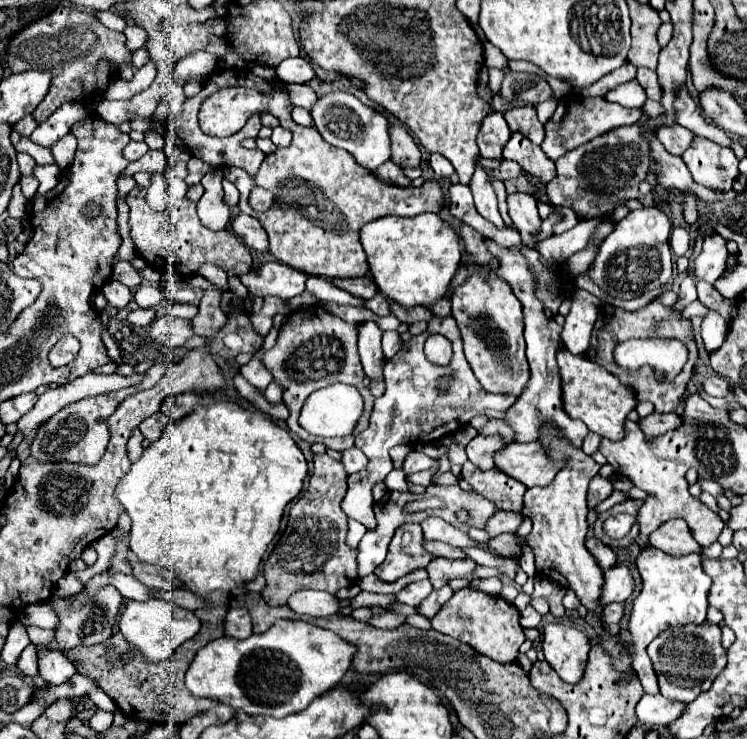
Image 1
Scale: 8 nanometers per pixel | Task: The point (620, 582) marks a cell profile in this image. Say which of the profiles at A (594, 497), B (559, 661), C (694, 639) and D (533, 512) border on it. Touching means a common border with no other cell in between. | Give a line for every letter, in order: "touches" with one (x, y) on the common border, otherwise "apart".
A: apart
B: apart
C: apart
D: touches (600, 592)

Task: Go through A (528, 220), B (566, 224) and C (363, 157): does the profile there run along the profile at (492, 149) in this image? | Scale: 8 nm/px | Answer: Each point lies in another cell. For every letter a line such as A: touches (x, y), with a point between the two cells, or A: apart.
A: apart
B: apart
C: apart

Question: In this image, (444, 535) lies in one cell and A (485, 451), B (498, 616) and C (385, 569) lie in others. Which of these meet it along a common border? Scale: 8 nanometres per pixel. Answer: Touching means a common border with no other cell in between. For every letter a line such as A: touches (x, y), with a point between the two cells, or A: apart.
A: apart
B: apart
C: touches (421, 530)

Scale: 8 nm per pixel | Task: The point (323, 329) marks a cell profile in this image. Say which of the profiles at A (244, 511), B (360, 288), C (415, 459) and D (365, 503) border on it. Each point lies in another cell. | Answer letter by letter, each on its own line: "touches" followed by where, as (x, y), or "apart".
A: touches (288, 430)
B: apart
C: apart
D: touches (368, 423)

